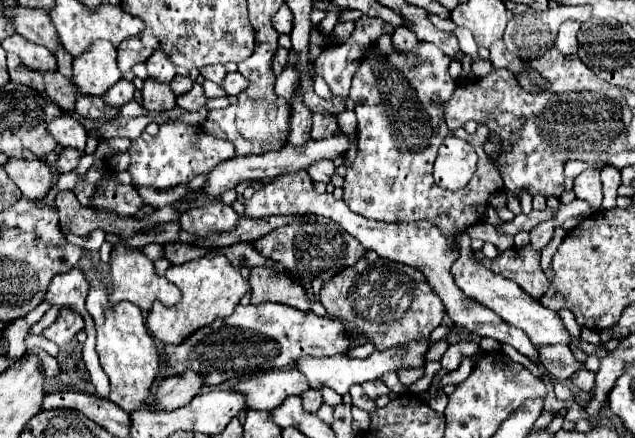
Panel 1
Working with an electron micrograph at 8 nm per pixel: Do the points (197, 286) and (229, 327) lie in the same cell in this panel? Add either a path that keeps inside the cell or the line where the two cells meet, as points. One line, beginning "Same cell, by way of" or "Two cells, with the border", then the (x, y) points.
Two cells, with the border (188, 339), (200, 328), (204, 328), (204, 326), (208, 326), (208, 324), (212, 324), (216, 320), (230, 317), (234, 313), (236, 306), (240, 303)

